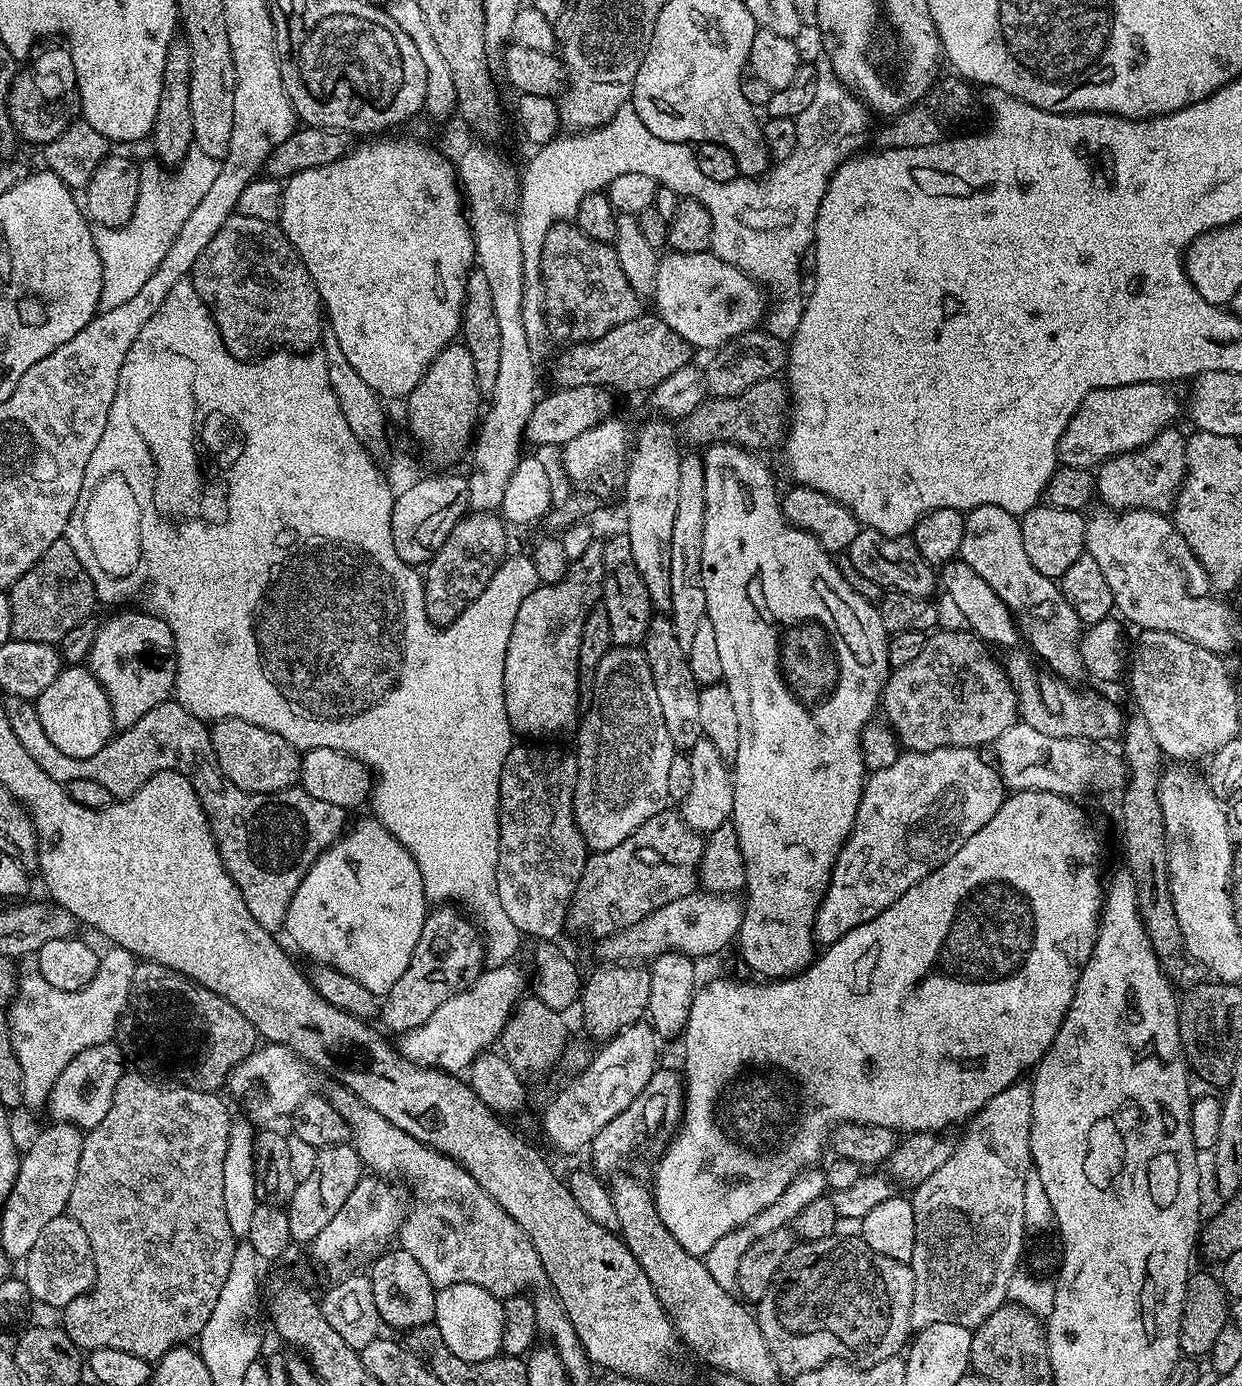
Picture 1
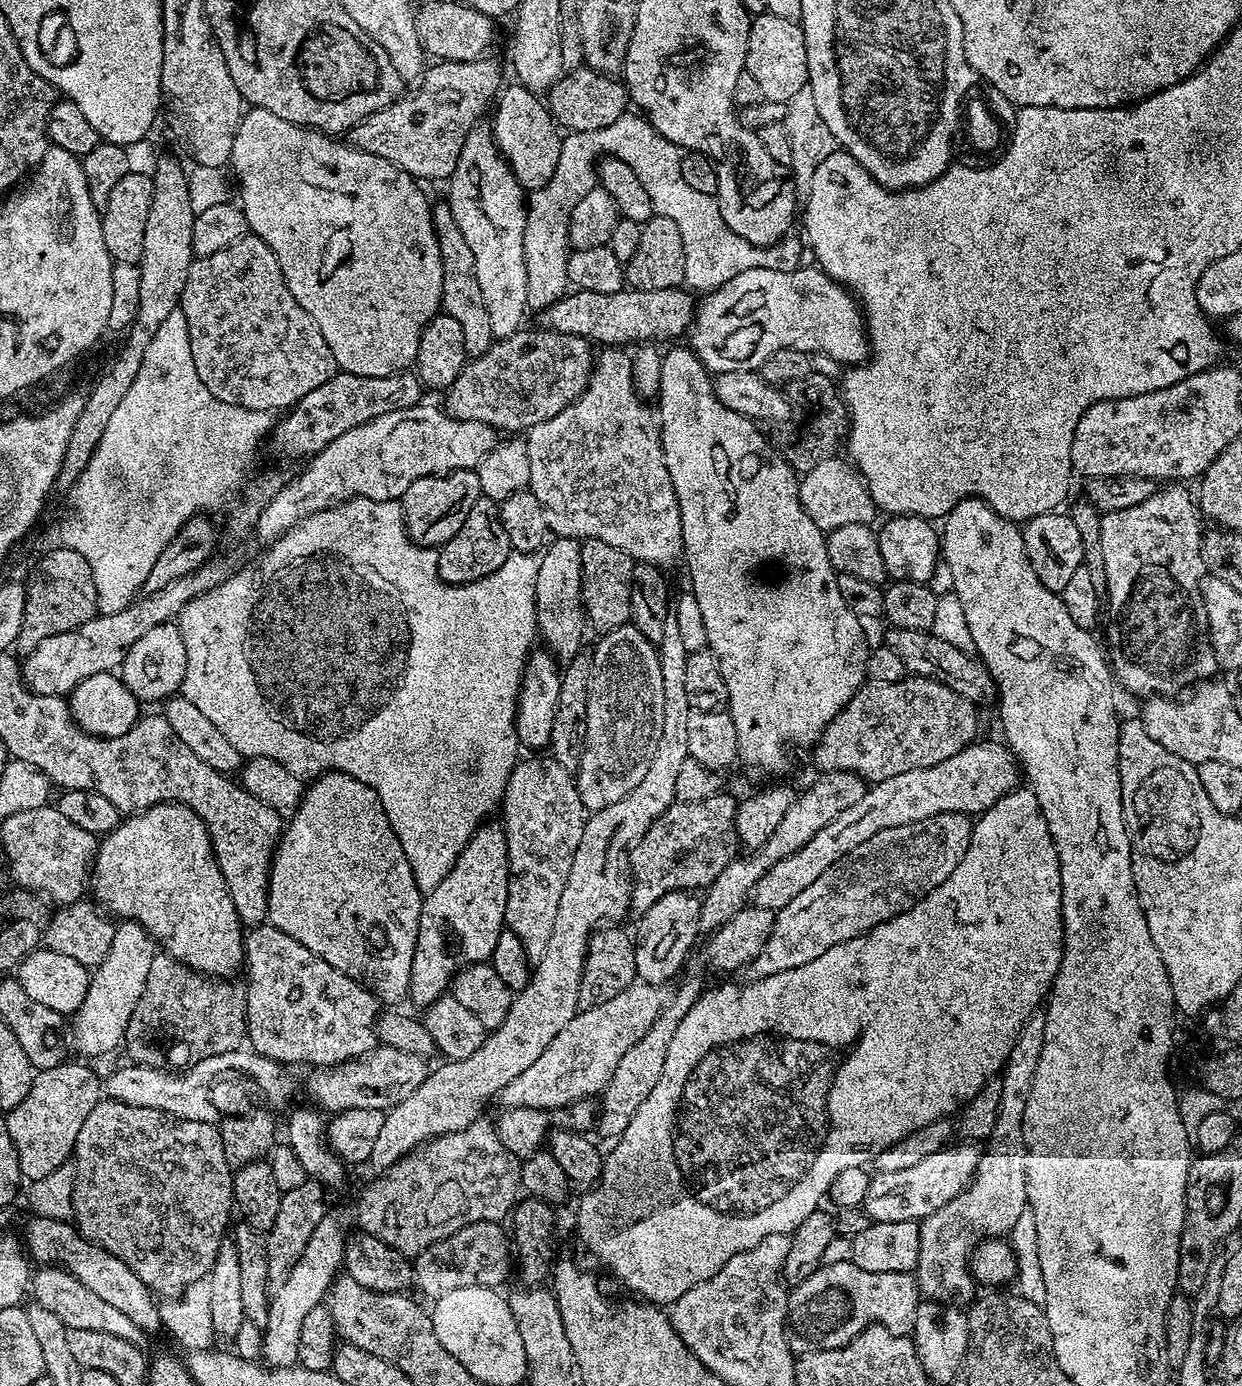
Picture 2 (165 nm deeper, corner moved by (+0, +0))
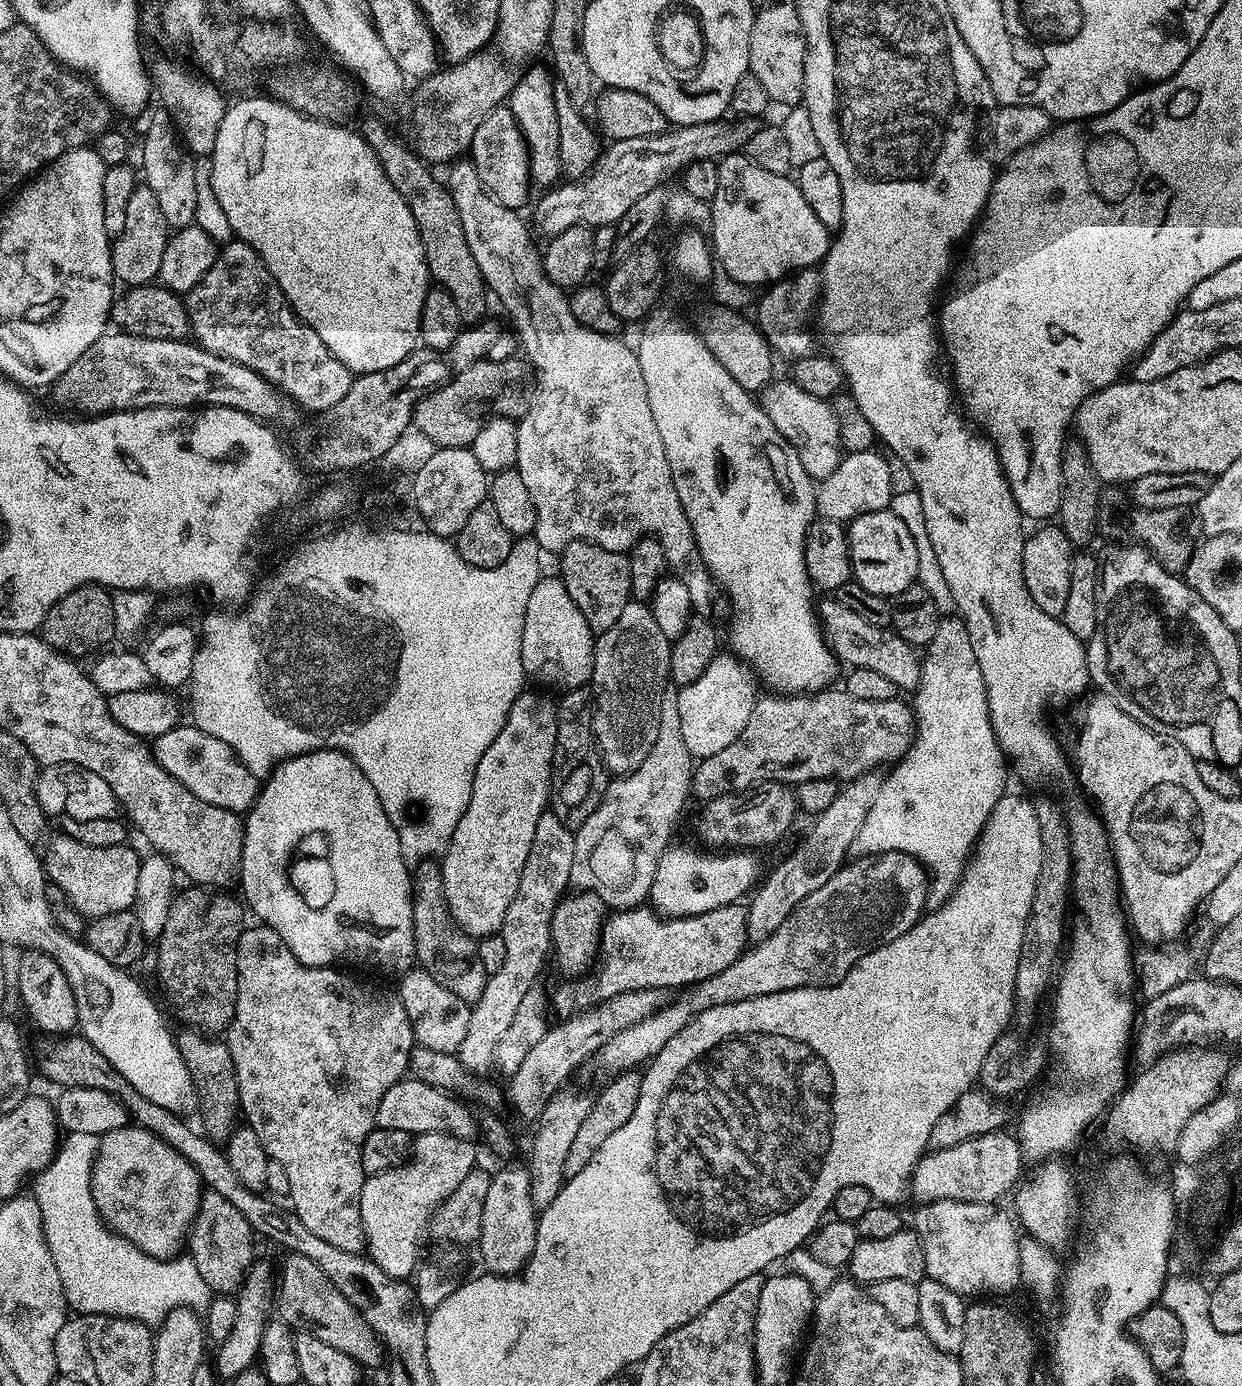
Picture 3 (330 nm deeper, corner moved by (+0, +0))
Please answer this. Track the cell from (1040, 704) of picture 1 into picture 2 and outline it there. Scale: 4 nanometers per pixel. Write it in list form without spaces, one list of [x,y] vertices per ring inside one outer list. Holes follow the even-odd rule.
[[[889,627],[886,647],[894,650],[898,658],[902,658],[905,669],[914,676],[930,676],[933,680],[941,680],[950,690],[962,694],[962,698],[975,702],[977,705],[995,705],[998,700],[996,684],[986,666],[975,655],[967,656],[965,649],[956,644],[942,642],[942,638],[933,636],[931,631],[915,632]]]

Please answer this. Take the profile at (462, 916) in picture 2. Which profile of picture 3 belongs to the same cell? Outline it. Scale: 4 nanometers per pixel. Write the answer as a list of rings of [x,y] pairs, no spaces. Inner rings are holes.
[[[525,690],[514,706],[510,706],[510,714],[498,738],[490,742],[486,754],[482,754],[478,762],[478,770],[474,770],[474,786],[466,814],[462,814],[458,826],[454,826],[454,834],[439,861],[448,909],[456,919],[456,925],[468,936],[483,938],[497,935],[506,918],[506,910],[510,910],[510,902],[514,902],[514,894],[518,894],[518,882],[522,878],[526,858],[530,858],[530,846],[534,846],[538,818],[546,815],[550,804],[552,755],[557,734],[556,704],[536,692]]]

